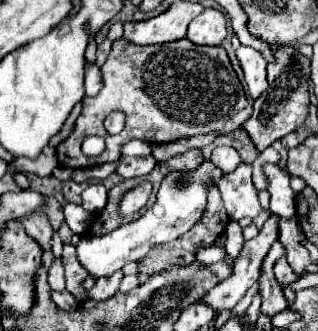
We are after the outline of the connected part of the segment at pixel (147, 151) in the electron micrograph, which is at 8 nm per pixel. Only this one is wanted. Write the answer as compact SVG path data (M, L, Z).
M139 140L129 142L127 146L123 146L123 154L129 154L129 156L143 156L143 158L147 158L147 156L151 156L151 144L147 144L147 142L139 142Z

